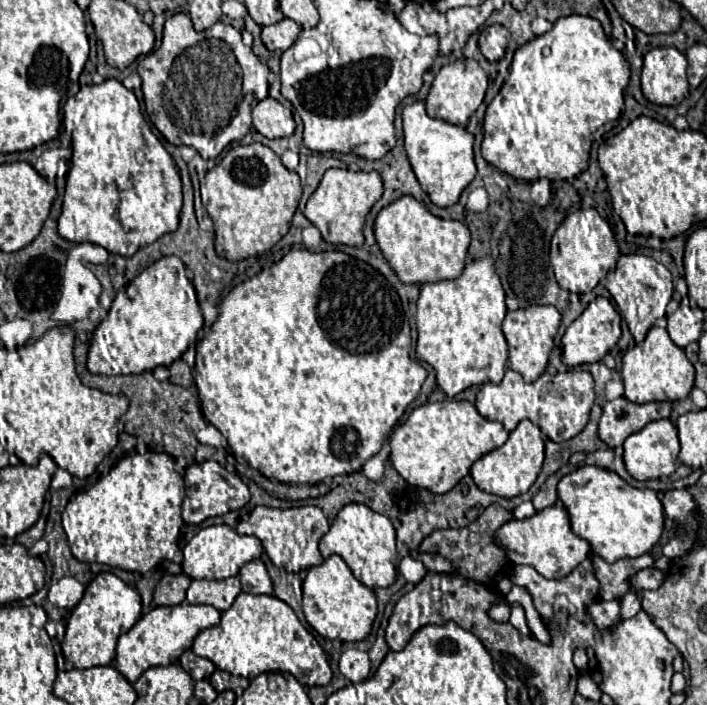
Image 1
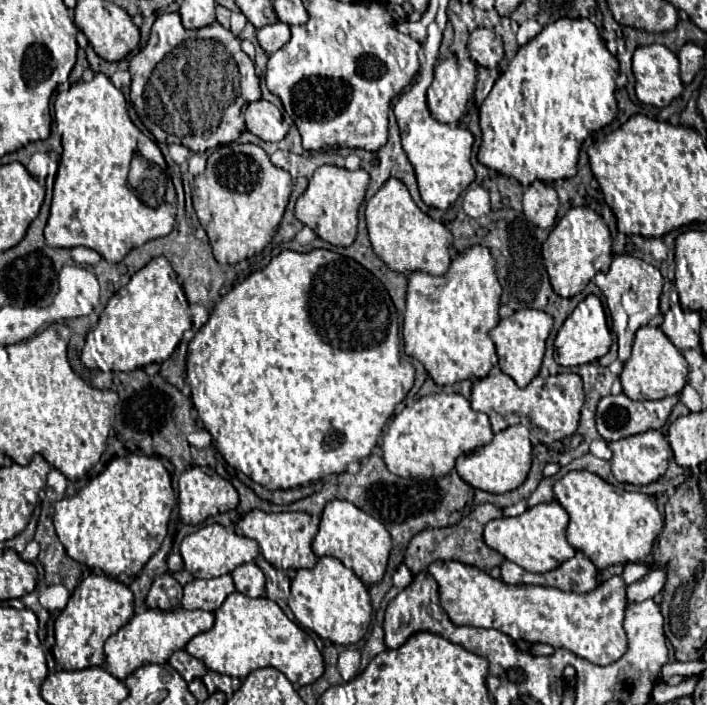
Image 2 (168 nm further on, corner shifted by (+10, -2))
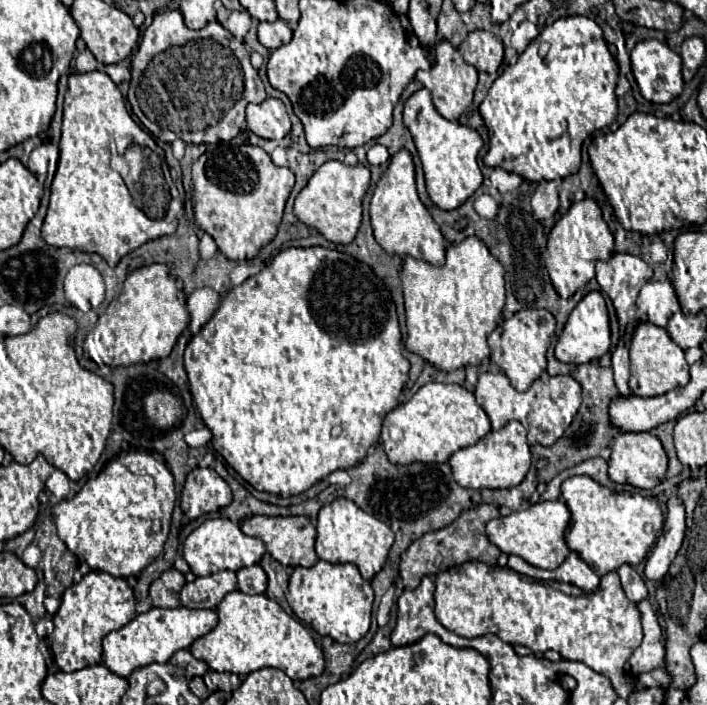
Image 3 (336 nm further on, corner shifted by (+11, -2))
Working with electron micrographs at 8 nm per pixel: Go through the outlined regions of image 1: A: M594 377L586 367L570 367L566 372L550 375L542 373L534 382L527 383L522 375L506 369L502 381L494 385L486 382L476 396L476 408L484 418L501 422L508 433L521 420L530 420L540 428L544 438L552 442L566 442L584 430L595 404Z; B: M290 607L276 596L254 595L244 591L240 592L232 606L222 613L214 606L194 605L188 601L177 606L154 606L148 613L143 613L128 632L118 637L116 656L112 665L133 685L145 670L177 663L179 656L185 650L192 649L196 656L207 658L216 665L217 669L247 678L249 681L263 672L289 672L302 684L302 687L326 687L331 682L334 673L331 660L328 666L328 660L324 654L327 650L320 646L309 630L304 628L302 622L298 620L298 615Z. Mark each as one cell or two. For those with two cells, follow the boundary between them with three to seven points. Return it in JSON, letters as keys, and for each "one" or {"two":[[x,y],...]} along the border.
{"A":"one","B":{"two":[[221,613],[219,621],[215,625],[206,627],[192,640],[191,648]]}}

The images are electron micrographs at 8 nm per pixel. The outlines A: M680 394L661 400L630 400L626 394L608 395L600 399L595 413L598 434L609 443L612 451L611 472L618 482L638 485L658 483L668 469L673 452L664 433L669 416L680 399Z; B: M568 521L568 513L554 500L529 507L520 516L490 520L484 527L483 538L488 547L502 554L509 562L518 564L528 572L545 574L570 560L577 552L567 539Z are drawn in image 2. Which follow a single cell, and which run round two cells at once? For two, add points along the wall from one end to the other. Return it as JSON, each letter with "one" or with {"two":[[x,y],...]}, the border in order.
{"A":{"two":[[663,430],[647,429],[609,443]]},"B":"one"}

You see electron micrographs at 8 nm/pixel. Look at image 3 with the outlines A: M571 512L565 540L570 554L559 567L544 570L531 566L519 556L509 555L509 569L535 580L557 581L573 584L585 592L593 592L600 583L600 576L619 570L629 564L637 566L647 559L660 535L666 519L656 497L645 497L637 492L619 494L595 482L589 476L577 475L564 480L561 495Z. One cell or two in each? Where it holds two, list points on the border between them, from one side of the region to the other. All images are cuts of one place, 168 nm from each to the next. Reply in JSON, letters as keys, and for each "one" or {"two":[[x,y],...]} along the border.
{"A":{"two":[[570,551],[574,551],[599,577]]}}

